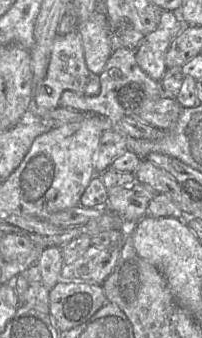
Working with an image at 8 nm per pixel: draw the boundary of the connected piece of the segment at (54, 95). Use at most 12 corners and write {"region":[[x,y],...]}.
{"region":[[77,31],[55,38],[33,104],[58,108],[67,90],[97,96],[99,75],[87,68]]}

